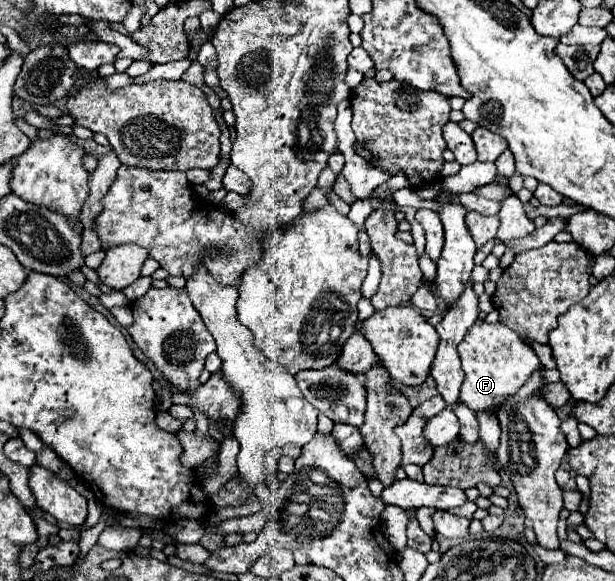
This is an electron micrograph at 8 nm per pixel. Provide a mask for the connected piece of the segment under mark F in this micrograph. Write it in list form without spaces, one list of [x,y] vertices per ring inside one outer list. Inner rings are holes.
[[[503,322],[495,324],[475,324],[467,330],[465,338],[457,346],[461,368],[465,372],[465,380],[461,386],[461,402],[471,410],[487,410],[497,408],[507,398],[515,396],[517,390],[529,380],[529,376],[541,366],[537,354],[523,338],[507,328]]]

